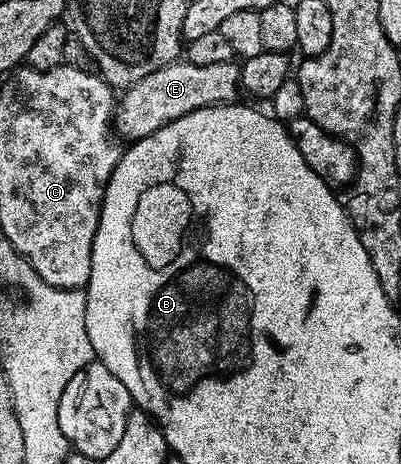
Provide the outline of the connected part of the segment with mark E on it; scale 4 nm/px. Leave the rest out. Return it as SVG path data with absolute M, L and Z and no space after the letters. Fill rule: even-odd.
M182 58L168 66L160 66L160 70L151 72L125 89L115 107L112 124L121 139L133 142L151 136L184 114L212 108L216 104L229 104L237 101L239 96L240 68L234 60L216 62L212 66L196 66Z

